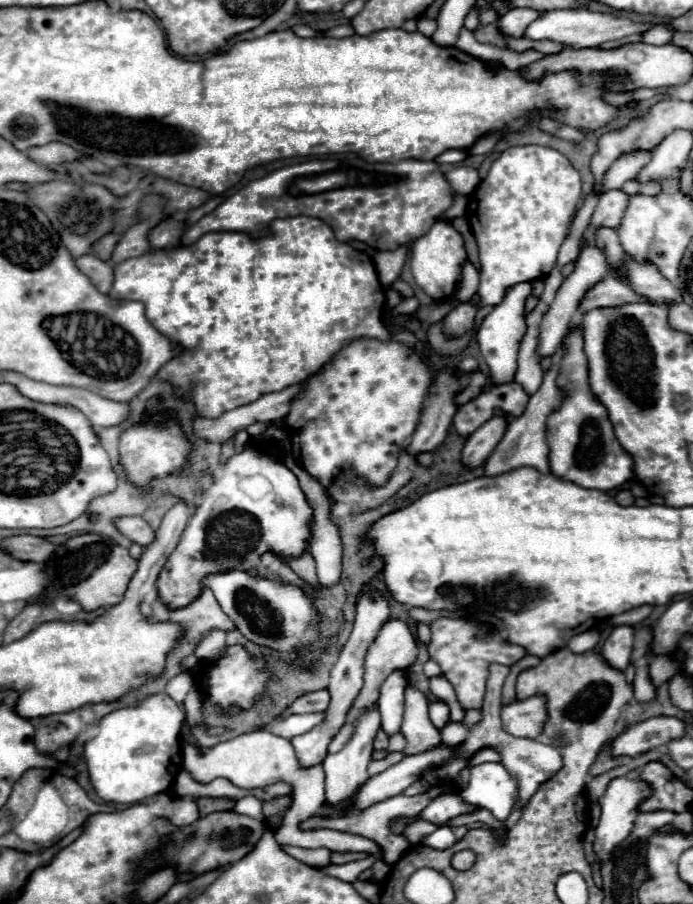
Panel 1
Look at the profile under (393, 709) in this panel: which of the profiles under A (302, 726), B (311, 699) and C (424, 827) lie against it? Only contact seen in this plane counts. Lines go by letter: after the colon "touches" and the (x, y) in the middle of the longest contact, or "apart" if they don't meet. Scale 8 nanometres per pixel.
A: apart
B: apart
C: apart

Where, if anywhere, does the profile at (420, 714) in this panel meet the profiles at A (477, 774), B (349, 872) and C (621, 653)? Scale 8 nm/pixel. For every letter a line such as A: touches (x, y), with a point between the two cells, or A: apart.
A: apart
B: apart
C: apart

